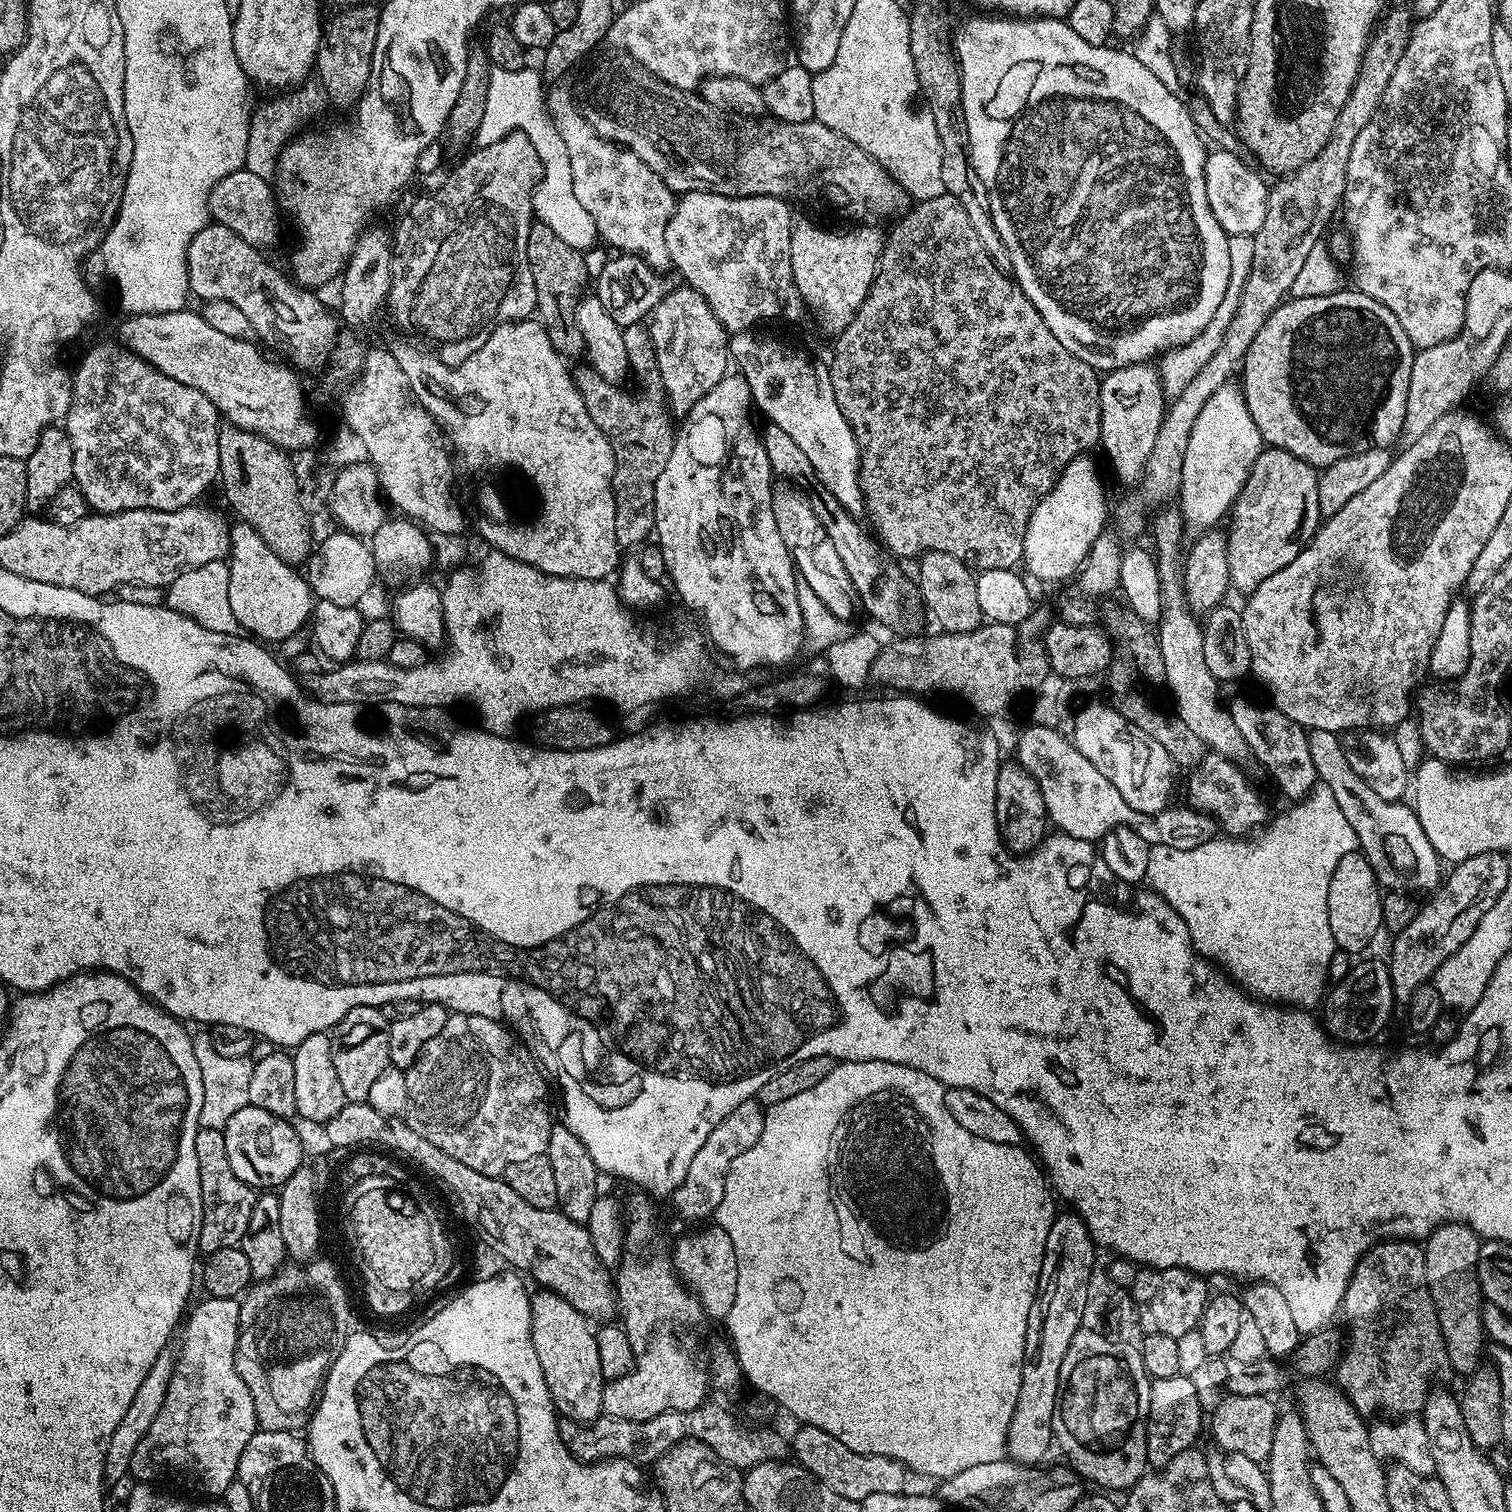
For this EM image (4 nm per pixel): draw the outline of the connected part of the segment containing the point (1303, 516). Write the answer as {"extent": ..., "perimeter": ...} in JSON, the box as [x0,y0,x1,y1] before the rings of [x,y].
{"extent":[1227,446,1322,594],"perimeter":[[[1268,446],[1260,453],[1258,462],[1254,462],[1250,470],[1250,478],[1246,478],[1246,486],[1230,511],[1232,528],[1227,529],[1228,565],[1230,584],[1235,591],[1237,588],[1241,594],[1253,592],[1262,581],[1270,578],[1270,574],[1276,574],[1282,566],[1294,562],[1304,545],[1316,535],[1316,529],[1322,523],[1322,513],[1318,506],[1319,481],[1317,469],[1286,450]]]}

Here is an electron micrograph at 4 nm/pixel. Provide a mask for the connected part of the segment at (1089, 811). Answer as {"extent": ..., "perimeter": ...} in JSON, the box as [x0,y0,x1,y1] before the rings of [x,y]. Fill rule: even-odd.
{"extent":[1015,722,1218,848],"perimeter":[[[1033,722],[1029,723],[1028,726],[1029,728],[1016,740],[1015,759],[1038,782],[1048,807],[1049,821],[1055,827],[1057,824],[1060,827],[1057,829],[1063,835],[1100,842],[1112,828],[1128,825],[1138,835],[1141,835],[1150,846],[1162,844],[1178,846],[1179,848],[1192,848],[1195,844],[1204,844],[1207,840],[1211,840],[1217,835],[1218,825],[1216,821],[1212,817],[1207,816],[1205,812],[1197,812],[1191,806],[1183,806],[1184,808],[1169,806],[1160,812],[1155,812],[1153,816],[1147,816],[1138,810],[1134,810],[1130,806],[1130,802],[1126,802],[1126,798],[1122,798],[1122,794],[1118,794],[1118,789],[1114,786],[1114,782],[1110,782],[1110,778],[1106,778],[1106,774],[1102,774],[1102,770],[1098,770],[1098,766],[1094,766],[1094,762],[1090,762],[1090,758],[1082,755],[1067,735],[1059,736],[1062,734],[1057,729],[1047,728],[1044,725],[1038,725]]]}

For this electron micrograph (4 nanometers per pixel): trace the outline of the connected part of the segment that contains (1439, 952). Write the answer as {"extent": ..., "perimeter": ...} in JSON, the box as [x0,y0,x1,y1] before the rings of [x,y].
{"extent":[1386,852,1510,1005],"perimeter":[[[1488,852],[1457,863],[1440,887],[1427,897],[1429,900],[1415,909],[1412,921],[1395,933],[1393,940],[1396,941],[1392,944],[1392,953],[1386,956],[1386,963],[1392,983],[1392,999],[1397,1005],[1407,1005],[1414,990],[1429,983],[1438,966],[1467,942],[1479,919],[1505,889],[1510,869],[1508,860],[1505,853]]]}

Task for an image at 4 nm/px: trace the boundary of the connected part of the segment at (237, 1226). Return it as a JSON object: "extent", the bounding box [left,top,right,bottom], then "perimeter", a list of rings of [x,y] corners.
{"extent":[194,1127,257,1254],"perimeter":[[[201,1127],[194,1138],[194,1150],[198,1154],[198,1174],[204,1221],[200,1227],[200,1252],[207,1254],[237,1247],[249,1233],[250,1214],[254,1210],[257,1193],[242,1182],[234,1170],[230,1170],[230,1158],[226,1158],[226,1138],[223,1131]]]}

